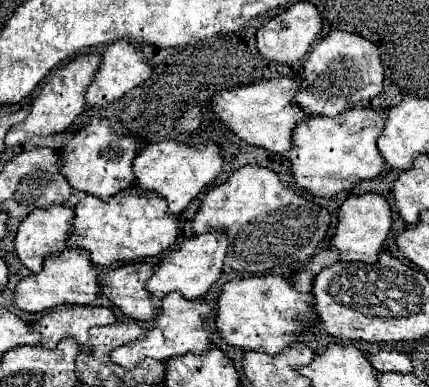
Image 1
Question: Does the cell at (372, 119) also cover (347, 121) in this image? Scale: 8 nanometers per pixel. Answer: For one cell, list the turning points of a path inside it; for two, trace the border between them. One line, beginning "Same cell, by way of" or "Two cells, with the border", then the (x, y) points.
Same cell, by way of (361, 116)

